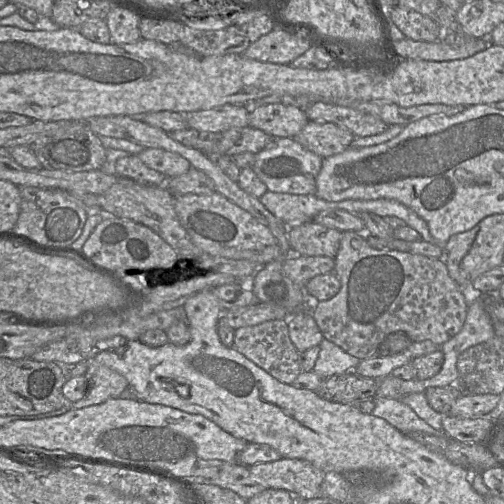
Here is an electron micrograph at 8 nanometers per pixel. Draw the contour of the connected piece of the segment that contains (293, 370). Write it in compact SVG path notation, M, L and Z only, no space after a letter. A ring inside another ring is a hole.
M287 319L269 320L255 326L242 327L235 330L233 347L283 383L292 385L302 372L300 352L290 339Z

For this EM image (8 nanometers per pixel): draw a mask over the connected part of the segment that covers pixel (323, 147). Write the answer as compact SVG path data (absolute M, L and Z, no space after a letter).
M309 121L295 139L311 152L326 158L348 149L355 136L334 123Z

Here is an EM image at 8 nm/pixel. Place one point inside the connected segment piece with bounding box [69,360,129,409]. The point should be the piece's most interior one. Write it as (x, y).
(103, 383)

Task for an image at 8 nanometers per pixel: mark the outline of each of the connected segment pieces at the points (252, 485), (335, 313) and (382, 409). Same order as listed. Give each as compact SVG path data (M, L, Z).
M236 462L225 465L217 477L204 480L204 484L215 484L229 489L247 501L265 490L264 486L251 475L249 467Z
M346 231L342 232L340 241L340 247L335 257L335 269L334 273L338 276L341 282L340 291L331 299L314 302L309 307L314 320L316 321L322 335L327 340L333 342L340 348L342 348L348 354L357 357L359 360L369 359L377 356L377 351L384 339L391 333L404 332L406 333L412 342L421 342L425 340L432 341L437 346L441 346L443 343L458 334L467 316L469 294L462 290L458 284L450 277L448 269L444 259L433 259L419 254L411 254L407 252L401 252L397 250L378 250L372 248L365 236L365 232L353 232Z
M379 397L374 398L373 416L387 421L402 433L422 432L429 435L444 435L428 425L424 420L401 400Z

